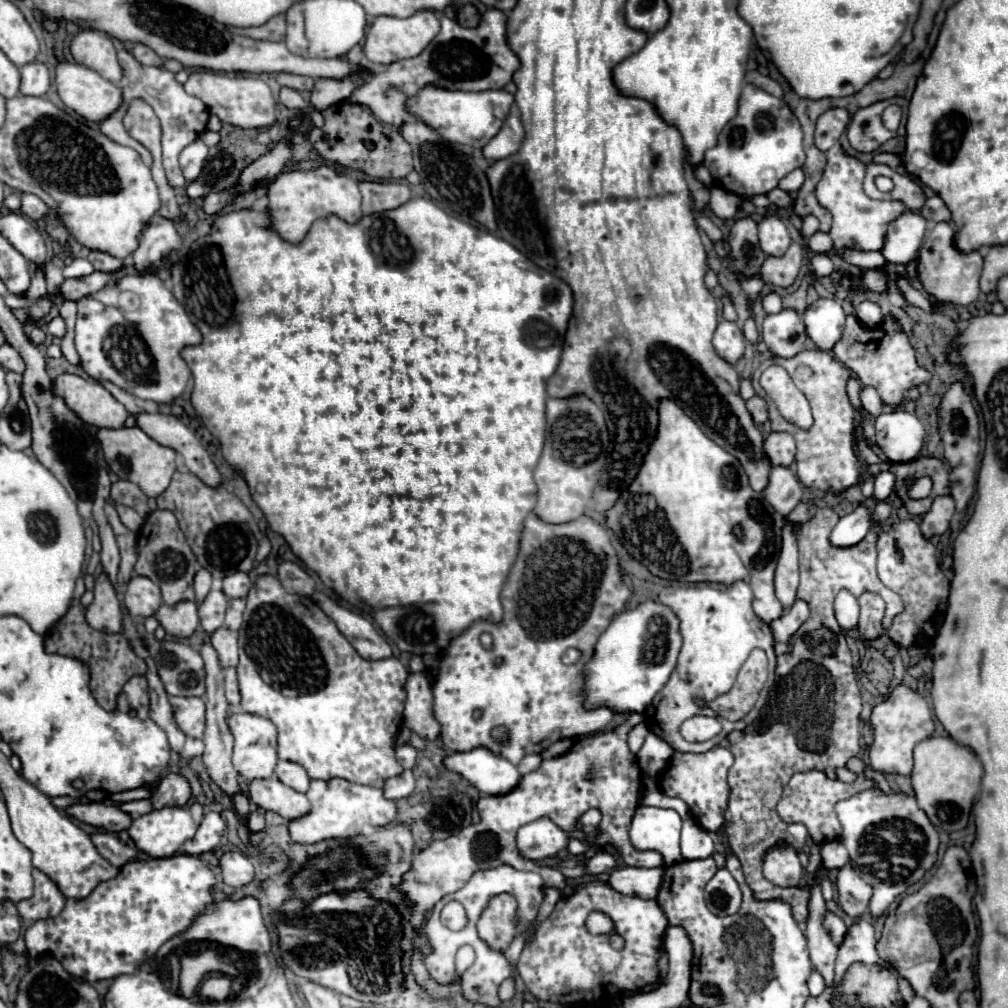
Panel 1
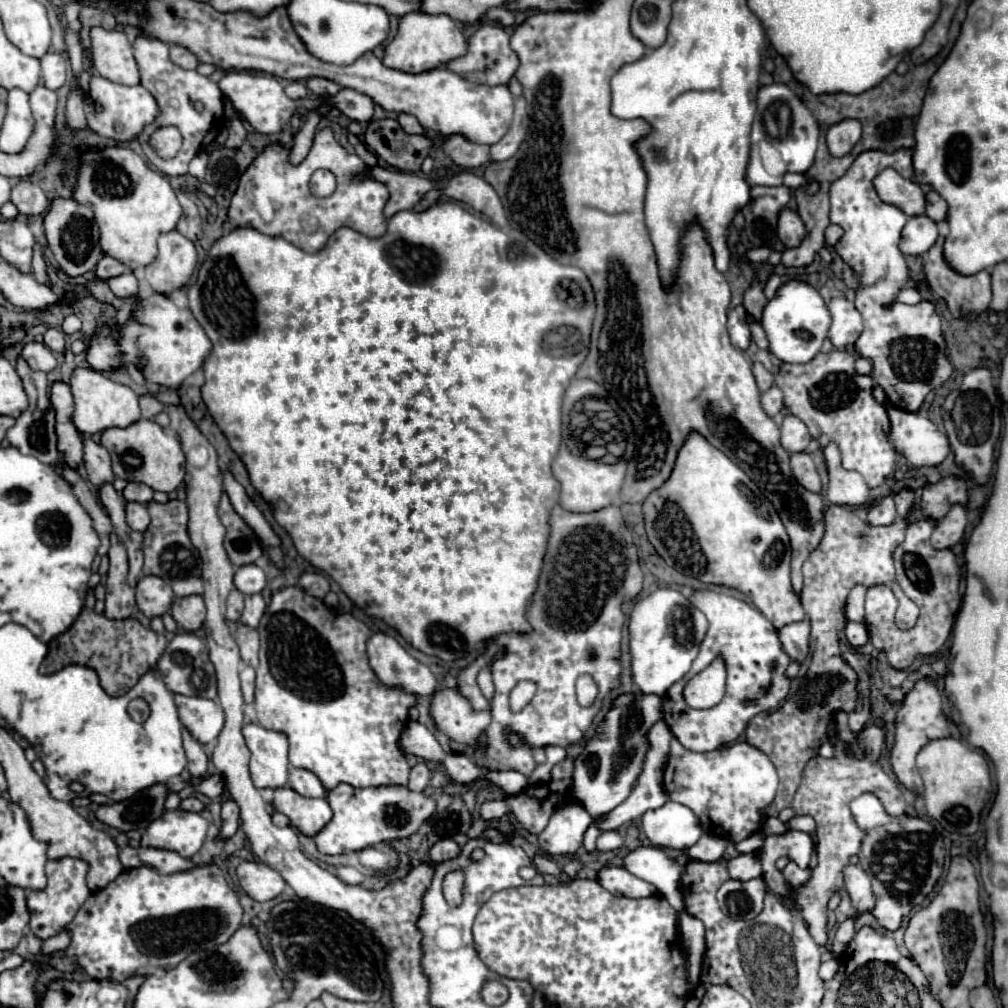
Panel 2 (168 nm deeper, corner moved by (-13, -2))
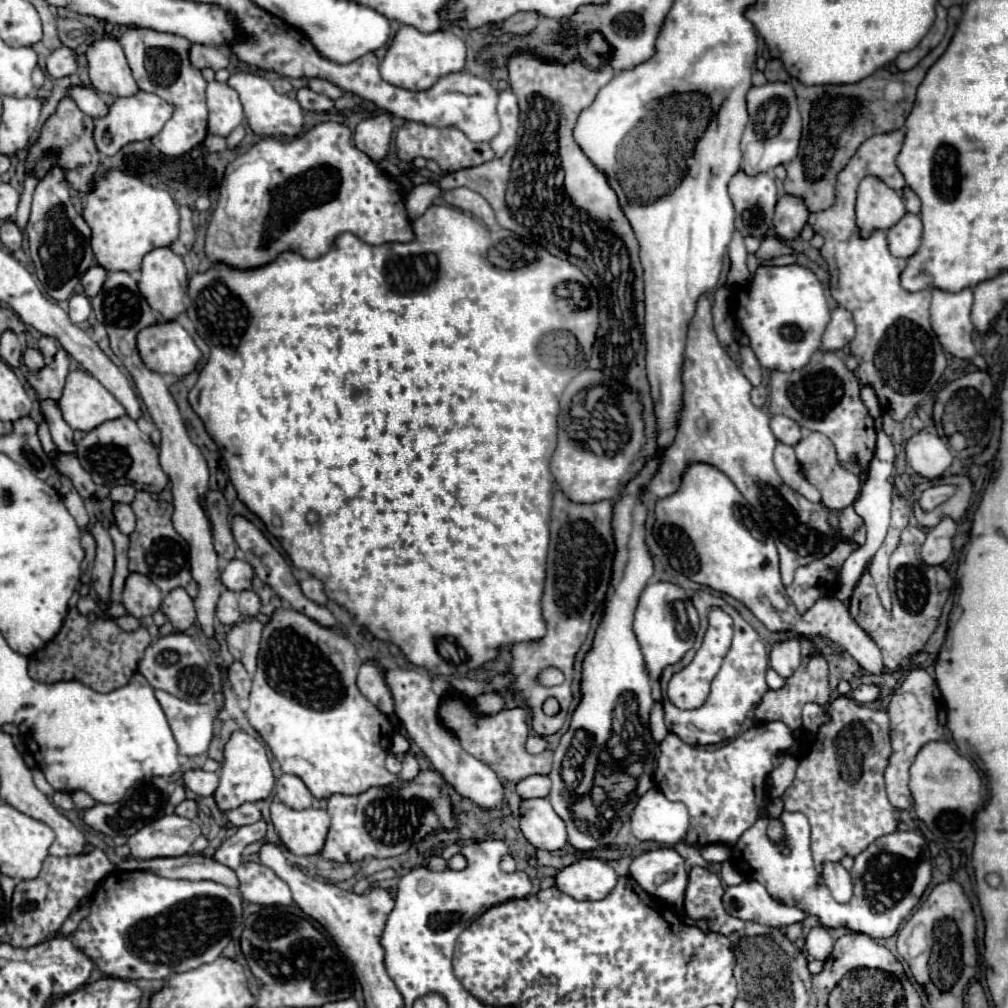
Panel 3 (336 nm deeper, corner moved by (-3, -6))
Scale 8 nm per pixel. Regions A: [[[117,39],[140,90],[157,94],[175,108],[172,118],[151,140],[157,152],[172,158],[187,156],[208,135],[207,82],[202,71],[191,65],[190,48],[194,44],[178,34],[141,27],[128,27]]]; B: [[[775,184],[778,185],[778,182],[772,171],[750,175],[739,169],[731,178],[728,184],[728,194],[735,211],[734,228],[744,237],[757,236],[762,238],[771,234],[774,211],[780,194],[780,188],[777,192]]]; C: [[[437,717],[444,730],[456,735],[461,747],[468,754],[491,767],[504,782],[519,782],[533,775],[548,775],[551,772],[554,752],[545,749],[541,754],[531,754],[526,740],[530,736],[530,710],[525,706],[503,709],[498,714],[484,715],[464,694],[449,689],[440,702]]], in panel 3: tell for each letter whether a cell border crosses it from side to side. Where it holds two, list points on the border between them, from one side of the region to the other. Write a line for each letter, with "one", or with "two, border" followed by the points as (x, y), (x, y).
A: one
B: one
C: one

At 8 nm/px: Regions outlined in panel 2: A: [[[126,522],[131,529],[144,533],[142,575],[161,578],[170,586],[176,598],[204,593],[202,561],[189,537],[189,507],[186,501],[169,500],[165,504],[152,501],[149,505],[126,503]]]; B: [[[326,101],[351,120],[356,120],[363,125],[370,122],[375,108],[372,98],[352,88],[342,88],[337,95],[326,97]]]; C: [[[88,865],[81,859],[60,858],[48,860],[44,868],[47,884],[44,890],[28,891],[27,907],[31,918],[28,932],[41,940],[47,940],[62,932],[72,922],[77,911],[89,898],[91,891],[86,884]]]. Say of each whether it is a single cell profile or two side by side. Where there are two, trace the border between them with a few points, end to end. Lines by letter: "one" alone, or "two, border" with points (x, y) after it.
A: two, border (146, 505), (150, 522), (144, 533)
B: one
C: one

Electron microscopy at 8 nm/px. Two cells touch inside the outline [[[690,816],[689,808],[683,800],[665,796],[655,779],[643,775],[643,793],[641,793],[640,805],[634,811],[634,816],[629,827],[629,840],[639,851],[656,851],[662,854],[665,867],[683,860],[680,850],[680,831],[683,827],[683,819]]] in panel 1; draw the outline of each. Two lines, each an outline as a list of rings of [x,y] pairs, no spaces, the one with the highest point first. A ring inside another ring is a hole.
[[[645,774],[643,775],[643,793],[641,793],[640,805],[673,809],[683,819],[687,819],[690,816],[688,805],[683,800],[665,796],[659,789],[659,784],[656,780]]]
[[[638,805],[629,827],[629,840],[639,851],[662,854],[665,867],[683,860],[680,831],[683,818],[673,809]]]

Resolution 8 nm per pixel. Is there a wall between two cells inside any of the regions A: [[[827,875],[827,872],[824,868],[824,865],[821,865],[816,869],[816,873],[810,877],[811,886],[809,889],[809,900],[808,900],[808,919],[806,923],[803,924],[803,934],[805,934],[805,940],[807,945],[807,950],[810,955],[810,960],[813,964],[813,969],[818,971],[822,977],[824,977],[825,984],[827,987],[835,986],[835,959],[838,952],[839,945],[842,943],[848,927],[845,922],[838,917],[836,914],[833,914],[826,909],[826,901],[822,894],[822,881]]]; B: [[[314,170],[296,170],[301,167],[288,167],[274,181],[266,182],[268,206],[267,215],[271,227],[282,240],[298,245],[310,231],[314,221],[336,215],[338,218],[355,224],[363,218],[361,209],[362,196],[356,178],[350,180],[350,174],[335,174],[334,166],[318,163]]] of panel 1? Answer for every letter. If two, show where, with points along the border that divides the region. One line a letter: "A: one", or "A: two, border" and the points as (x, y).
A: two, border (827, 911), (824, 915), (823, 926), (829, 937), (838, 945)
B: one

